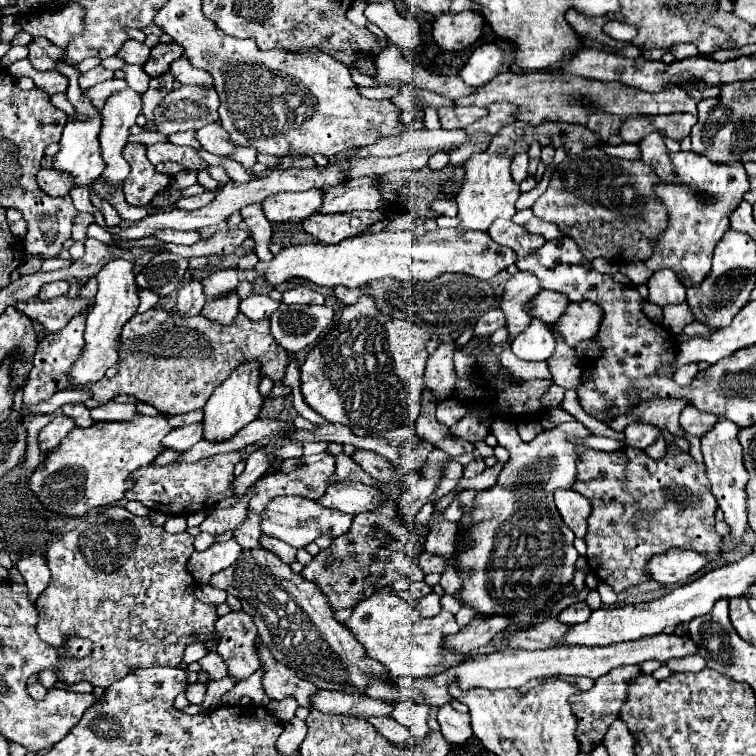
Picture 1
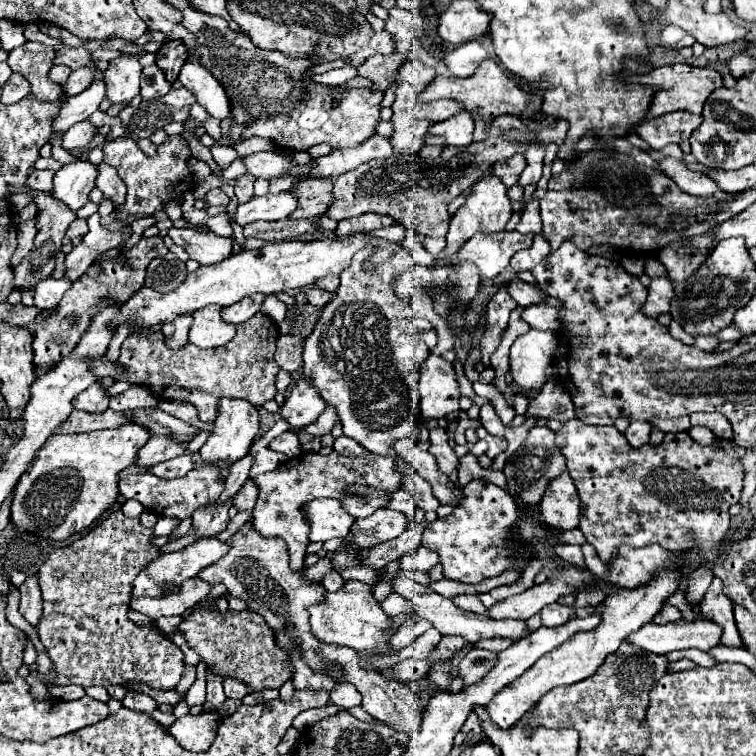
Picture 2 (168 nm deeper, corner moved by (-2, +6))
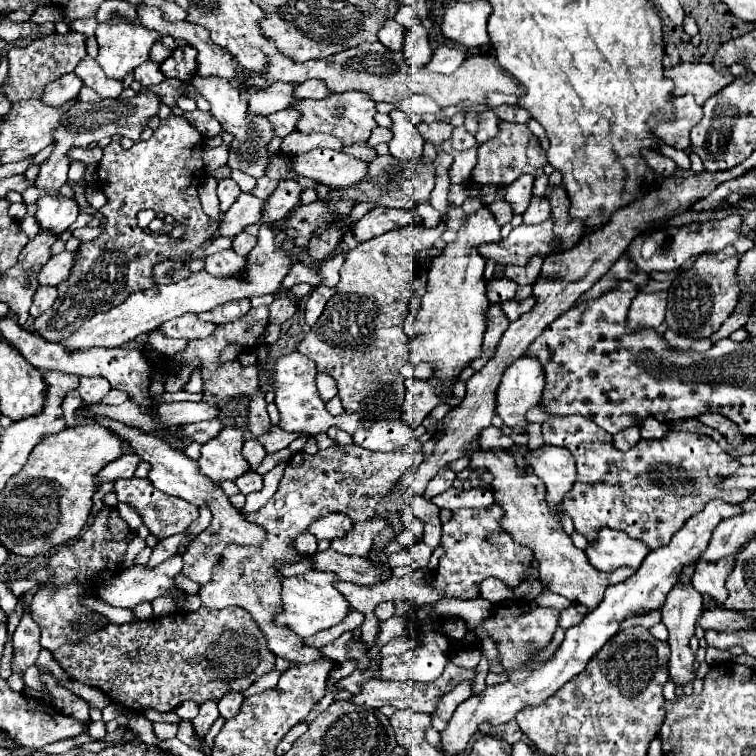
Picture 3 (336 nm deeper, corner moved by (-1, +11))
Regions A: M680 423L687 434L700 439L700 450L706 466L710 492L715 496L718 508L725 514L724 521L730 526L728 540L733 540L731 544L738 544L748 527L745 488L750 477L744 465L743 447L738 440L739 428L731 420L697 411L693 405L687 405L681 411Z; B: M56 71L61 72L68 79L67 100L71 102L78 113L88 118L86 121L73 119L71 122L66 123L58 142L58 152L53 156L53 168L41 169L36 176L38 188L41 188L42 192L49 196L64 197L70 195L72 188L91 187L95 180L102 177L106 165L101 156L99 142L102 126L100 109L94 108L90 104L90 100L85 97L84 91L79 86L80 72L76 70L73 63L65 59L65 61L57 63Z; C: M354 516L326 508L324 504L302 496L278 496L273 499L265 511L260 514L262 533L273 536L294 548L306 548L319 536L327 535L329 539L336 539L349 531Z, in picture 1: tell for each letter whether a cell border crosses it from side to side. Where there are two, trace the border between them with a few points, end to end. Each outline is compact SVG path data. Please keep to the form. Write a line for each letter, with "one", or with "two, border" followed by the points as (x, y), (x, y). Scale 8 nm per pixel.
A: two, border (718, 417), (712, 427), (700, 439)
B: two, border (52, 168), (64, 174), (69, 179), (72, 187)
C: one

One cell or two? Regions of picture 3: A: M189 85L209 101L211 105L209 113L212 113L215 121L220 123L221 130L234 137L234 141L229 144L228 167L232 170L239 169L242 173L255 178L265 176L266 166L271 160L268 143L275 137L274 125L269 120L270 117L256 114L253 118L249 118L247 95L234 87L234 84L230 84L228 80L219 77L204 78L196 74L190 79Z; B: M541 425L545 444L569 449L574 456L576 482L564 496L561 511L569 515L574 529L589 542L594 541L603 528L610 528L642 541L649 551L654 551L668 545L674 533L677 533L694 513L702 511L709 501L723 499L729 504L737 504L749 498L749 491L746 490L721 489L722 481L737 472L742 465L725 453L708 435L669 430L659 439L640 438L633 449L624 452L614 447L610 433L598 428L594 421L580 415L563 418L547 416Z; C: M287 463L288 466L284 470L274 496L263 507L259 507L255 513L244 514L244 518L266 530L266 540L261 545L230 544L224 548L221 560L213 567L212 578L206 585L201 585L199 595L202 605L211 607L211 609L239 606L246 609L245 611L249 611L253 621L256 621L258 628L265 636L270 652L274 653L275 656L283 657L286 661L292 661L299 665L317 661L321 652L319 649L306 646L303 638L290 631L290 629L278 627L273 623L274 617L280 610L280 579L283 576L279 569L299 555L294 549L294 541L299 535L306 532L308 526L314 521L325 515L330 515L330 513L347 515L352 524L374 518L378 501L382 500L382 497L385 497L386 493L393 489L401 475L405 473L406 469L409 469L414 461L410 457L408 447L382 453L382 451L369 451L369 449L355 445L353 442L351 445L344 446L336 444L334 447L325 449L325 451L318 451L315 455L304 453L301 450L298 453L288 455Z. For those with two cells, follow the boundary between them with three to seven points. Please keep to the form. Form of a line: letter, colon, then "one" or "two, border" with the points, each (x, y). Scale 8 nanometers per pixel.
A: one
B: one
C: one

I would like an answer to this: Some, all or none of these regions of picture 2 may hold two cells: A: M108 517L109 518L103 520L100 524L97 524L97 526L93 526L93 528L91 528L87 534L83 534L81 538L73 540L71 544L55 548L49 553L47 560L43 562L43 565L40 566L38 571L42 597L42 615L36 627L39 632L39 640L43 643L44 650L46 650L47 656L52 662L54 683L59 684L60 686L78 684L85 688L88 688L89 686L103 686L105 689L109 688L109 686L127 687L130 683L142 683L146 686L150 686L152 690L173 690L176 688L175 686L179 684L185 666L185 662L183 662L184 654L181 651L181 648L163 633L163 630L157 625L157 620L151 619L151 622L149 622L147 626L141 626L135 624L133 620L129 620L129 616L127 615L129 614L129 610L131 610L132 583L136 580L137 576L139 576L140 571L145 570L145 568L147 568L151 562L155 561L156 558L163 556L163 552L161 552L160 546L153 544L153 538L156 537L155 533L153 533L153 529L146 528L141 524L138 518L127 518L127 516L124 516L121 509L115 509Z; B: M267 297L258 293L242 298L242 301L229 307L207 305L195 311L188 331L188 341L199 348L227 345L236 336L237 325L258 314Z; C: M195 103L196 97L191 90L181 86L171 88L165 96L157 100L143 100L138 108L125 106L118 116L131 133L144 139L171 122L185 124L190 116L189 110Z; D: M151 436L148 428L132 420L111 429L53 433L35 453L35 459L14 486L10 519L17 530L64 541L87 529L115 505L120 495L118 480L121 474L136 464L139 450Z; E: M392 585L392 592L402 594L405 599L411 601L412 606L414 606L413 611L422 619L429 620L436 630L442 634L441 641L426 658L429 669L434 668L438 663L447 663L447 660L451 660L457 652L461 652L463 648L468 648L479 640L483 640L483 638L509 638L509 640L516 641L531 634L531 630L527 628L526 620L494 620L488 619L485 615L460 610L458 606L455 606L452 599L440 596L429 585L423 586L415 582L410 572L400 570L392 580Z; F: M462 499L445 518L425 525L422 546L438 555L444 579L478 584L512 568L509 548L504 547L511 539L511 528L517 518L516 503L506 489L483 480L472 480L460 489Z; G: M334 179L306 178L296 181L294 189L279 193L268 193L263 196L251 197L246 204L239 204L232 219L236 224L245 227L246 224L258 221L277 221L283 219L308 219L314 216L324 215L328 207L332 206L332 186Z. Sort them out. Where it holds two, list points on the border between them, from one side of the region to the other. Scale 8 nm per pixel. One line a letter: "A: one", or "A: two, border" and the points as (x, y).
A: one
B: two, border (224, 307), (219, 315), (224, 321), (230, 321), (236, 325)
C: one
D: one
E: two, border (442, 635), (459, 634), (471, 644)
F: one
G: two, border (294, 189), (298, 203), (288, 216), (289, 218)

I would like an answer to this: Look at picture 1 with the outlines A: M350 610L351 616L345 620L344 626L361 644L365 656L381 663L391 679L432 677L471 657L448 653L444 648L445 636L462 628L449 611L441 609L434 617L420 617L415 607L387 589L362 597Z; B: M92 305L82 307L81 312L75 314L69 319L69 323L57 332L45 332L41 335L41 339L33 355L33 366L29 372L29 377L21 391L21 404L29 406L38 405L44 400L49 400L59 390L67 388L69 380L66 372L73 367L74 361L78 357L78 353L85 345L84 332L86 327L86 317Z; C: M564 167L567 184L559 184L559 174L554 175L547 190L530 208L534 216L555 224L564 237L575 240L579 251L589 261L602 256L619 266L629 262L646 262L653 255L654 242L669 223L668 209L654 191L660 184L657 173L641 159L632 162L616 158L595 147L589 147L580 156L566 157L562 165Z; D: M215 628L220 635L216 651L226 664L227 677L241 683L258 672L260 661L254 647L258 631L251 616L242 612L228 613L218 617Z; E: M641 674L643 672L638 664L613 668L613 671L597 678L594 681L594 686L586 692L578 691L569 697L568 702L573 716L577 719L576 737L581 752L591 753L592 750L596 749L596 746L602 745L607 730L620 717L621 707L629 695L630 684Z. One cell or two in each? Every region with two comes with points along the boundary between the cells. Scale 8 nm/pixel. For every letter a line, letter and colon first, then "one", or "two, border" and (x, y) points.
A: one
B: one
C: one
D: one
E: one

